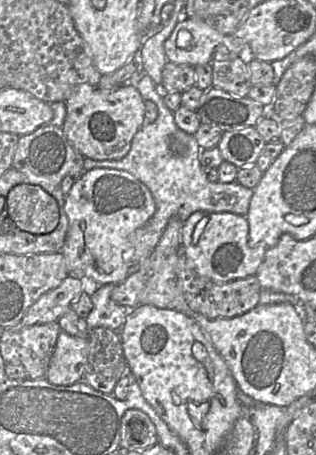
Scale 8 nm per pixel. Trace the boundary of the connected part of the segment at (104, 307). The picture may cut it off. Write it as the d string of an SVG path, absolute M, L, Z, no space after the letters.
M86 281L83 290L91 296L93 303L93 308L86 318L89 329L106 327L117 330L134 311L135 306L119 305L112 300L111 293L114 285L116 284L97 284Z

